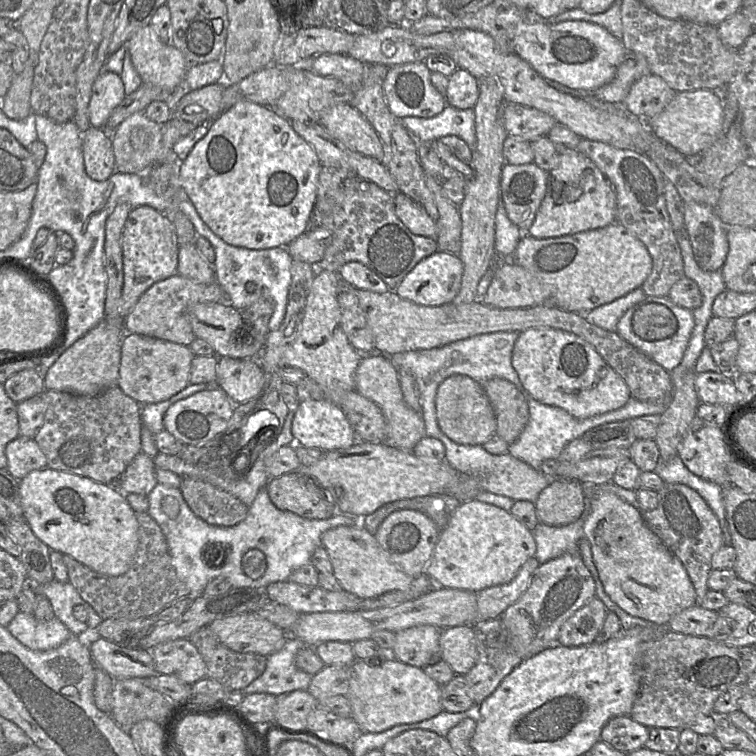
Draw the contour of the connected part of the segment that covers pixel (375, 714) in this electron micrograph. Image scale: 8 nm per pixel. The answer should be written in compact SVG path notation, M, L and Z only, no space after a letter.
M388 656L379 666L371 666L365 660L355 660L351 664L351 678L345 694L350 702L351 717L362 733L377 733L399 724L411 724L432 718L443 711L441 704L441 687L428 677L422 668L414 667Z

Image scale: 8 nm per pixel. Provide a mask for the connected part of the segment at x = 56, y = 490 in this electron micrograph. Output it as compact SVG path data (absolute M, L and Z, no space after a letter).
M45 467L31 471L21 479L19 489L25 521L50 550L69 555L103 575L120 576L129 570L138 546L138 522L135 511L125 498L126 494L114 485L101 484L88 477Z

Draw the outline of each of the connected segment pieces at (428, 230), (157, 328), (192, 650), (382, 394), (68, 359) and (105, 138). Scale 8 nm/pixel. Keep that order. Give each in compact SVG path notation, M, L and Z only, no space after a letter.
M401 192L393 194L393 200L396 216L411 233L436 239L436 222L420 204Z
M176 274L154 283L140 296L125 318L125 331L189 346L196 337L188 320L188 307L196 303L222 302L224 299L225 294L217 281L199 284Z
M180 638L160 643L151 652L157 674L174 675L186 684L206 677L206 663L189 639Z
M381 353L363 355L355 373L355 389L381 408L386 419L387 444L412 452L417 443L426 436L422 412L414 411L405 403L398 368L390 356Z
M104 318L98 325L78 339L58 357L54 364L49 368L44 378L45 389L93 397L111 387L117 386L122 339L122 329L111 326Z
M90 127L82 134L82 145L87 175L95 181L107 180L116 171L111 133Z

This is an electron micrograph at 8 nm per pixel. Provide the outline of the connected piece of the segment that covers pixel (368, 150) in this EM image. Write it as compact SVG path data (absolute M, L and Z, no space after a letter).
M340 103L329 108L319 124L350 150L380 162L383 159L383 144L377 132L350 104Z

